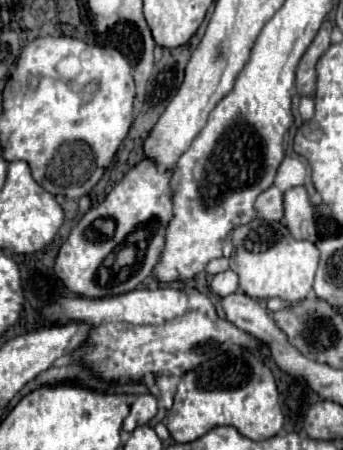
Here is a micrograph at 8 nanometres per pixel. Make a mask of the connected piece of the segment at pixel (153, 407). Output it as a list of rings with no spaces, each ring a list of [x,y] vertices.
[[[141,394],[131,404],[131,412],[123,422],[123,430],[133,432],[137,426],[147,424],[157,414],[157,398],[153,394]]]

